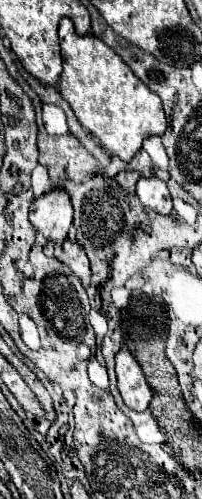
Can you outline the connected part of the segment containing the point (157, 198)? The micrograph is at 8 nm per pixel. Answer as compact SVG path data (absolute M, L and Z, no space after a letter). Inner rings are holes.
M141 176L137 182L137 196L147 208L151 208L159 214L171 214L171 210L173 210L169 188L159 178L143 178Z

